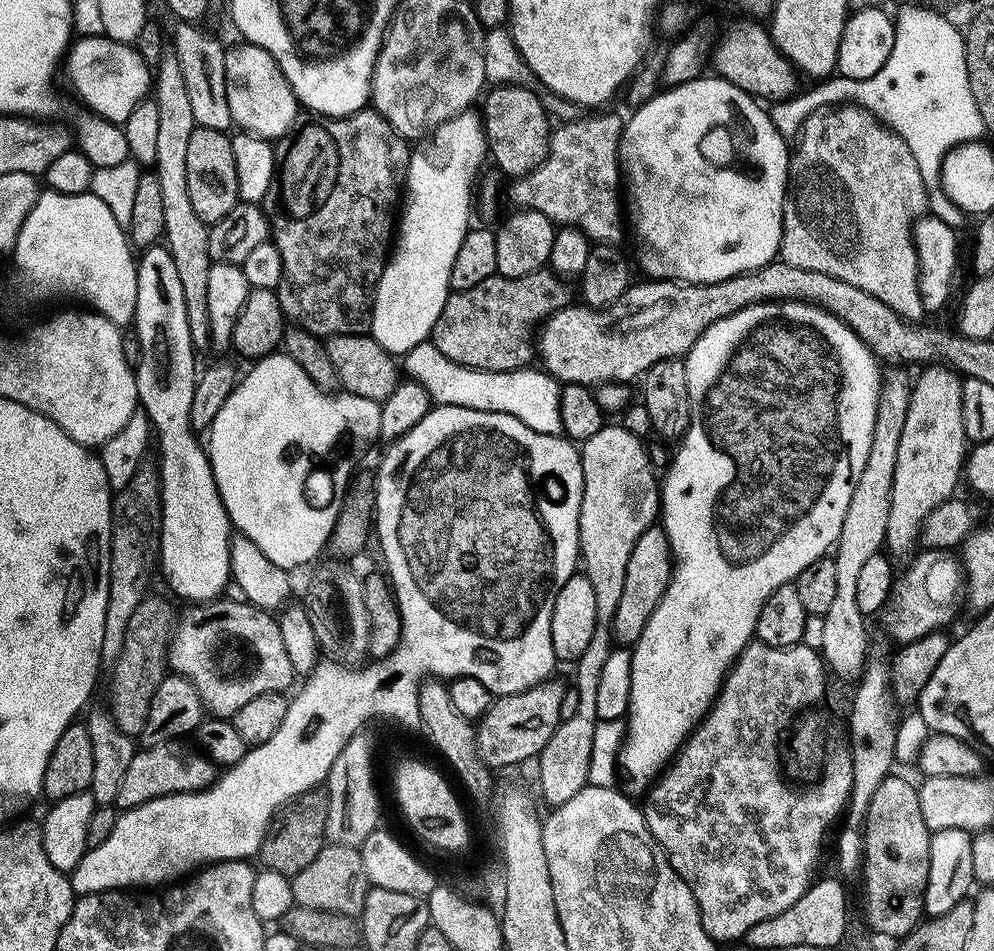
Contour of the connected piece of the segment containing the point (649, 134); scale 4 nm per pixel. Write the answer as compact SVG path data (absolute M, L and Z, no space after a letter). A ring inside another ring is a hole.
M715 74L663 91L626 120L620 138L626 220L636 224L641 266L657 280L709 284L773 263L782 238L789 141L774 130L771 115L759 108L757 97Z

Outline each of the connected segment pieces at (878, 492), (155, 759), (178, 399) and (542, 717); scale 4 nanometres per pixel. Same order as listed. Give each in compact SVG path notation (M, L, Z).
M900 366L883 373L878 398L878 410L874 422L874 438L870 446L870 458L866 458L866 466L854 486L854 498L850 498L850 510L846 510L846 518L842 522L840 537L834 545L836 562L836 597L830 610L819 621L820 644L824 663L840 676L859 677L864 670L864 661L868 658L870 639L868 640L869 621L858 610L856 601L858 574L862 565L874 558L885 547L886 522L890 514L890 494L894 478L894 462L898 462L898 438L902 438L902 426L906 422L908 399L912 393L910 376Z
M175 739L166 740L163 744L159 744L153 748L137 750L134 758L130 758L130 766L120 783L115 807L120 810L127 810L137 808L140 804L145 804L147 800L157 800L160 796L173 796L179 792L200 792L203 788L210 788L212 781L217 779L218 776L217 765L213 764L203 752L197 750L195 747L192 748L187 748L184 742Z
M160 242L143 249L136 260L138 298L134 334L140 347L140 361L134 366L138 386L139 407L152 425L154 444L160 447L160 527L158 529L158 568L164 571L164 580L172 592L184 602L207 602L217 599L224 587L229 587L230 570L230 521L220 497L216 479L212 473L212 461L208 459L201 437L190 422L190 402L194 402L194 386L198 375L197 349L192 347L190 322L186 322L186 297L182 294L182 282L170 250Z
M549 678L533 688L509 696L496 696L485 716L475 725L477 754L489 769L508 768L511 764L535 761L540 751L550 742L554 730L562 722L558 710L562 707L565 681Z

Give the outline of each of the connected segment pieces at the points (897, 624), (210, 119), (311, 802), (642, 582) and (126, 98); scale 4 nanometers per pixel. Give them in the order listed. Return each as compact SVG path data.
M947 548L920 550L911 557L908 569L899 573L883 616L888 621L888 632L897 645L909 644L926 634L943 629L966 600L964 565L952 557Z
M170 16L167 17L167 22L164 22L165 29L167 30L167 33L171 34L172 36L172 42L170 38L170 46L172 51L174 52L175 56L178 58L178 64L182 69L182 78L185 79L185 85L186 90L189 91L189 101L190 106L193 108L194 118L195 122L197 124L197 127L206 128L206 129L212 129L212 130L218 130L219 132L225 132L229 131L233 127L232 123L232 115L230 114L230 106L226 99L226 86L225 86L225 54L226 54L226 48L225 45L221 45L214 37L206 34L204 31L200 30L198 27L199 25L196 25L195 23L192 23L191 21L187 20L178 20L176 17Z
M313 790L302 793L295 800L284 804L272 815L272 821L268 823L266 834L262 838L262 846L258 853L263 867L270 872L277 872L289 878L296 876L325 846L326 816L328 794L324 790Z
M653 526L646 529L642 538L634 542L634 554L630 554L630 562L626 562L626 583L612 623L612 635L617 645L635 645L642 630L646 630L648 619L662 602L668 584L672 581L673 563L672 548L668 545L668 536L664 533L663 527Z
M105 35L80 36L69 47L62 61L62 72L68 75L77 98L84 103L81 105L87 111L95 112L102 119L117 126L128 121L134 106L138 106L149 95L154 84L149 64L142 62L135 47L111 40Z

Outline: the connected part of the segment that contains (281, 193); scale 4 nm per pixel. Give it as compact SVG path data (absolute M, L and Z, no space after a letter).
M365 106L352 116L321 116L319 114L300 114L290 126L285 136L275 141L276 149L276 177L270 182L270 190L264 195L262 209L267 216L271 239L274 241L278 254L282 258L284 271L283 283L276 289L276 297L285 317L295 322L299 327L305 328L310 334L321 338L334 336L362 336L369 331L372 323L372 301L376 295L376 287L384 273L384 265L390 259L390 245L394 240L394 216L392 211L396 208L396 199L401 199L402 189L406 184L408 175L408 158L410 155L409 141L396 132L394 126L386 117L371 106Z

